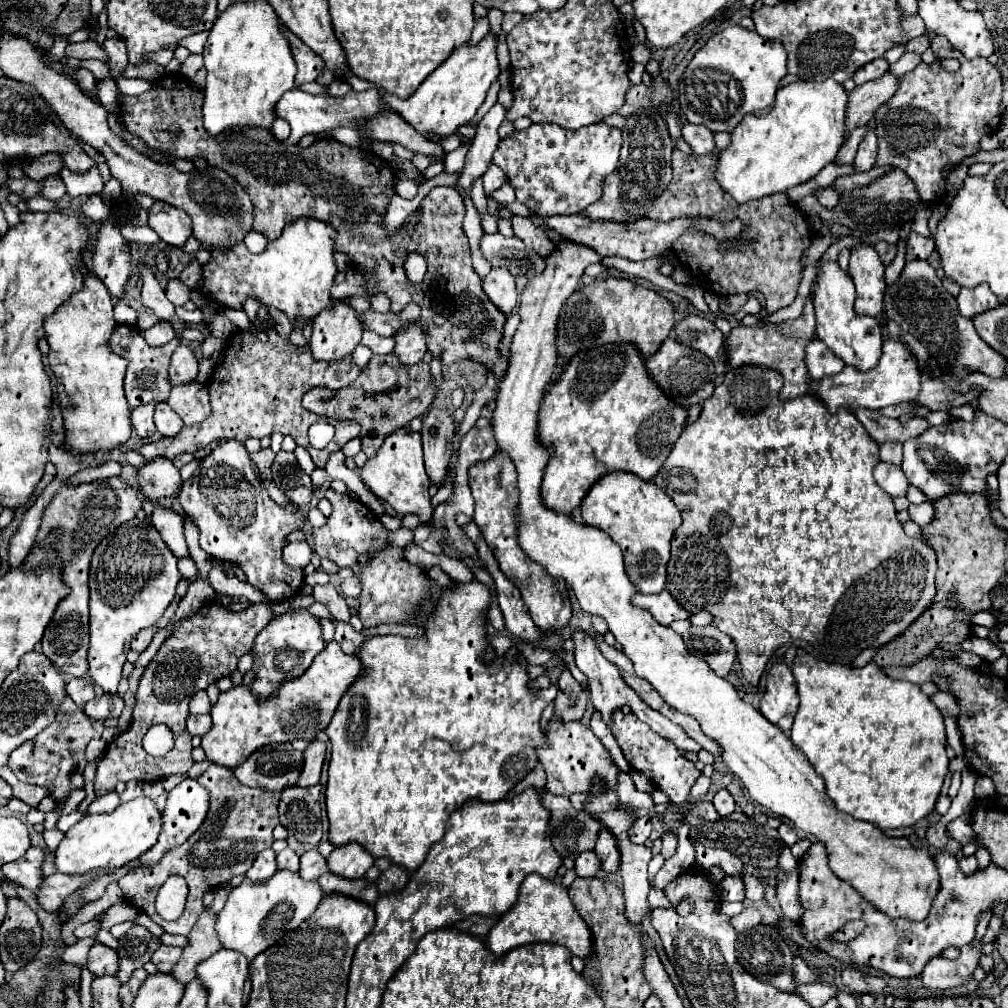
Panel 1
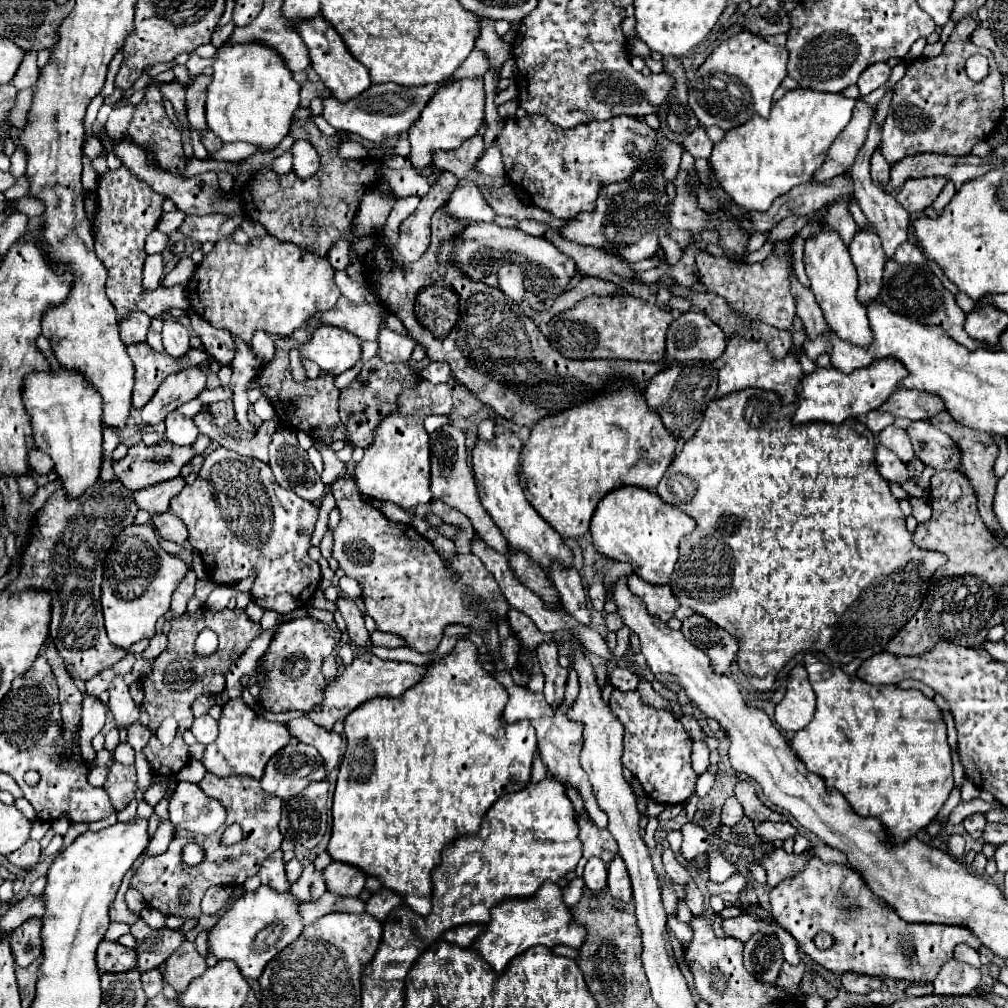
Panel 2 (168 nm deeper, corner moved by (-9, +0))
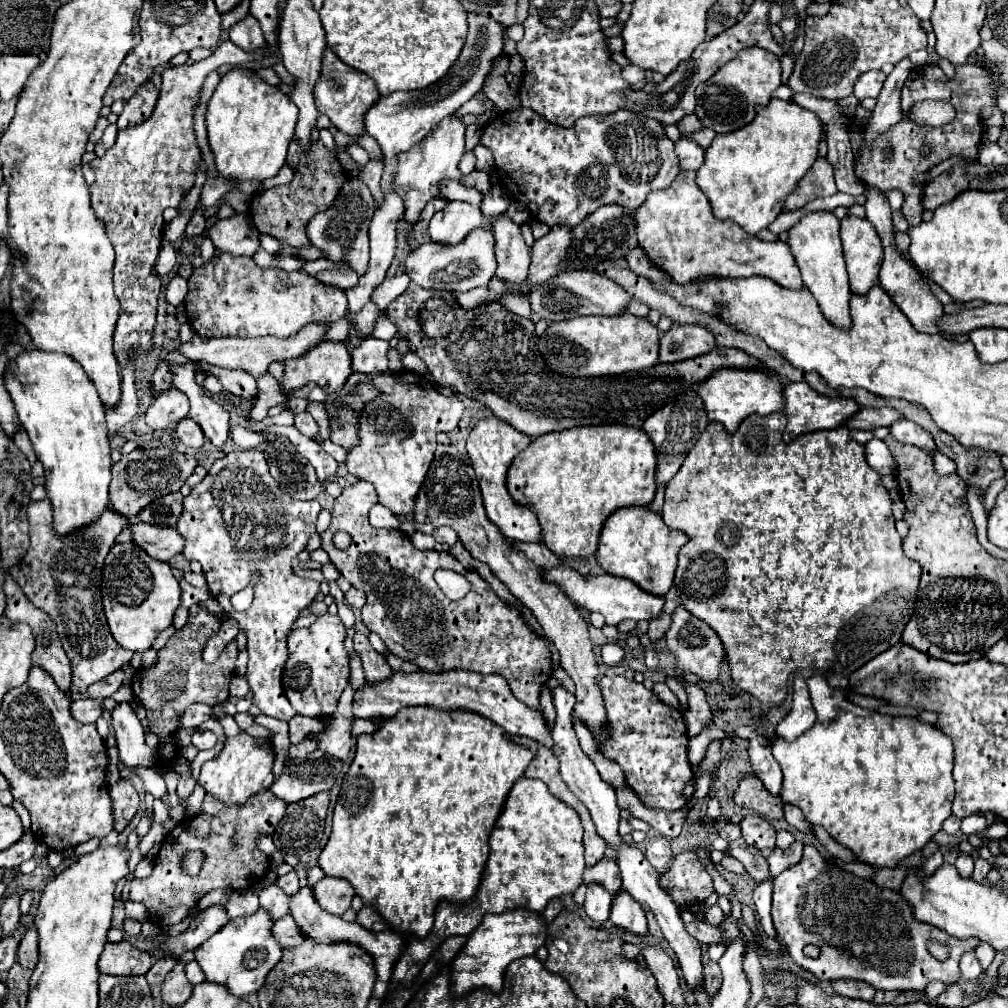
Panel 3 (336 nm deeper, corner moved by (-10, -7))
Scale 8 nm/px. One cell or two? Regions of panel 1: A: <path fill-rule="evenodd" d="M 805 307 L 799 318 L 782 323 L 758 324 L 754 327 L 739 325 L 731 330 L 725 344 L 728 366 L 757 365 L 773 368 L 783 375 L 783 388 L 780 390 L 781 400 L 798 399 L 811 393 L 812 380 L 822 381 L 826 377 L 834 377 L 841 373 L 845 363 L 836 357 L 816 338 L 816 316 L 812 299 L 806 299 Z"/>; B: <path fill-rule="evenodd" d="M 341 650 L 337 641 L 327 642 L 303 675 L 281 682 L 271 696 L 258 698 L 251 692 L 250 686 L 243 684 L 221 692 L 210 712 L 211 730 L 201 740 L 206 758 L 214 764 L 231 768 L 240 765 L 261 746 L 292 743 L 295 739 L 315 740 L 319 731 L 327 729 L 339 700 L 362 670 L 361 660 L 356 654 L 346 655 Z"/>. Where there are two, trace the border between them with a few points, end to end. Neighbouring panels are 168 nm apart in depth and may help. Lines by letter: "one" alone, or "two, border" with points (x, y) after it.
A: two, border (815, 337), (805, 348), (808, 375), (812, 379)
B: one

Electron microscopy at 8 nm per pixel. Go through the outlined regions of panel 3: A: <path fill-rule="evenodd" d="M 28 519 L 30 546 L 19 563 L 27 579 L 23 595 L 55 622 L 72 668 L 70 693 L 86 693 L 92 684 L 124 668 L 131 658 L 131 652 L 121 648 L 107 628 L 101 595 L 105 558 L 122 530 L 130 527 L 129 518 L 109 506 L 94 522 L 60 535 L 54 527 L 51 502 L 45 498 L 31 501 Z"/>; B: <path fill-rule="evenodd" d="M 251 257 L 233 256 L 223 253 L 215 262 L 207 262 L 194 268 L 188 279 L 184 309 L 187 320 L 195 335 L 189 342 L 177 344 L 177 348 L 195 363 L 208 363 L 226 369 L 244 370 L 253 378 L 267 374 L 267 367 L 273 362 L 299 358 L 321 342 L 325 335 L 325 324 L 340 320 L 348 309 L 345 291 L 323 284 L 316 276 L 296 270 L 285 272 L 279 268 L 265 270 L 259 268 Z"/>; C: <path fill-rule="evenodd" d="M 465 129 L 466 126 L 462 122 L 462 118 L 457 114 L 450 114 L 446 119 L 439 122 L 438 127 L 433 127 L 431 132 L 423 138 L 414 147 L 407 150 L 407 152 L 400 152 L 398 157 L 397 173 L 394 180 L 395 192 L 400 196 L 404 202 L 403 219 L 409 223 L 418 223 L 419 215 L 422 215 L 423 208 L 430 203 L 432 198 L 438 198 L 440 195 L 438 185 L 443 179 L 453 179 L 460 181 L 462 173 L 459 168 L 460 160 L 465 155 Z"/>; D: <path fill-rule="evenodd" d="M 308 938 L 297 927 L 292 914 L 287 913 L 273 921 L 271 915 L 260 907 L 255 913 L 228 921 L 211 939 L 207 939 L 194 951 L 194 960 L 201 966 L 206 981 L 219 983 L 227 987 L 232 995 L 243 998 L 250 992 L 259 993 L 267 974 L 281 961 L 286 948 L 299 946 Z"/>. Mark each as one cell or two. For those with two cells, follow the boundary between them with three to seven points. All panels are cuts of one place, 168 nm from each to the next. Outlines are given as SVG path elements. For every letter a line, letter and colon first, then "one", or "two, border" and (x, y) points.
A: one
B: two, border (324, 324), (309, 322), (287, 337), (207, 336), (195, 333)
C: one
D: two, border (275, 921), (271, 932), (284, 949)

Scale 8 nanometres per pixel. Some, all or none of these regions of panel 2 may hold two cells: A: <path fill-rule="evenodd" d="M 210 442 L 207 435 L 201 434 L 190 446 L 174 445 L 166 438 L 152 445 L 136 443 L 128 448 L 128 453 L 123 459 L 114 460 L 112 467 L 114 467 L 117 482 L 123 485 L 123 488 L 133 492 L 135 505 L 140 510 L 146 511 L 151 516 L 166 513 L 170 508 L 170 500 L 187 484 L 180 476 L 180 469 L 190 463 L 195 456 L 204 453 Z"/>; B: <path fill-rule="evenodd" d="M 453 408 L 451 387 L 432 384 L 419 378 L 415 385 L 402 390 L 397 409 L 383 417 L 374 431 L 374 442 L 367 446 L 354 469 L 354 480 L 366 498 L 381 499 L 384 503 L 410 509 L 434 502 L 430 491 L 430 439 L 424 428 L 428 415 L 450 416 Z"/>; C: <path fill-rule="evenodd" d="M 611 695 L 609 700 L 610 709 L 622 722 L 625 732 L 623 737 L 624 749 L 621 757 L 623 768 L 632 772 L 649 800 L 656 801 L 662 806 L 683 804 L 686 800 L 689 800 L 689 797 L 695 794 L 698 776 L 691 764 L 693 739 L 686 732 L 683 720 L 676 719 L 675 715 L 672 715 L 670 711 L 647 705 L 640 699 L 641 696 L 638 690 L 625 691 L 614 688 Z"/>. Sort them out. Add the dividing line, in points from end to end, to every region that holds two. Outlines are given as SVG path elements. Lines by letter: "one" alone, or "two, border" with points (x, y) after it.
A: two, border (179, 476), (156, 484), (133, 492)
B: one
C: one

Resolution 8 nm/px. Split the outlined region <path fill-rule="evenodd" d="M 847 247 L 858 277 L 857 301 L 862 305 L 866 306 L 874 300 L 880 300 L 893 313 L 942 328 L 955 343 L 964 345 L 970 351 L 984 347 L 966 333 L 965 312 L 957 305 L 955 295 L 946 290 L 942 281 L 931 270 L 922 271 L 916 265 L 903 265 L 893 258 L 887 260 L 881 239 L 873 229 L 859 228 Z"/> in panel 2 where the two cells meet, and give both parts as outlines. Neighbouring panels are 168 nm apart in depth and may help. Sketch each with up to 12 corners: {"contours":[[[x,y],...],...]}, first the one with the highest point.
{"contours":[[[873,229],[847,247],[858,277],[857,301],[879,300],[887,255]],[[886,261],[879,300],[970,351],[966,314],[931,270]]]}

